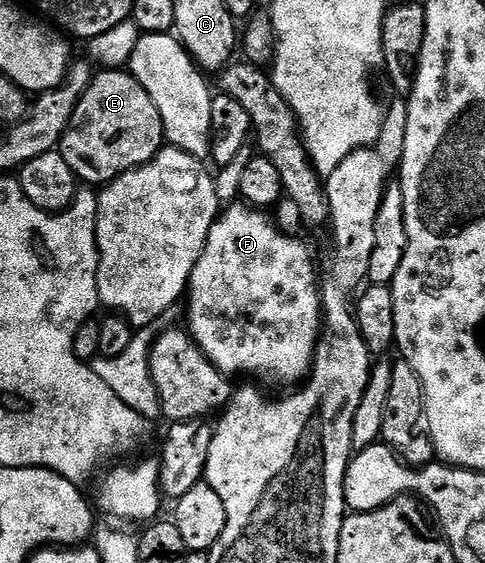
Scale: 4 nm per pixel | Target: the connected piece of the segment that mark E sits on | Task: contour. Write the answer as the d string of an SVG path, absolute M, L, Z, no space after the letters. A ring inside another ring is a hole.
M105 68L94 77L93 81L77 101L75 112L69 121L67 132L61 138L60 151L63 160L71 164L78 179L82 183L90 182L96 188L104 187L128 170L147 164L166 145L163 120L159 116L159 108L155 108L155 100L147 96L143 84L135 80L125 68Z

